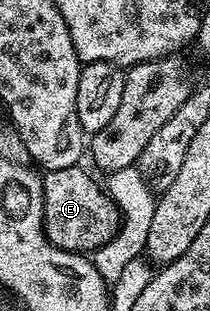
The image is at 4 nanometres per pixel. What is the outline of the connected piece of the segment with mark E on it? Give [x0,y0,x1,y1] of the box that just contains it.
[44,166,121,254]

